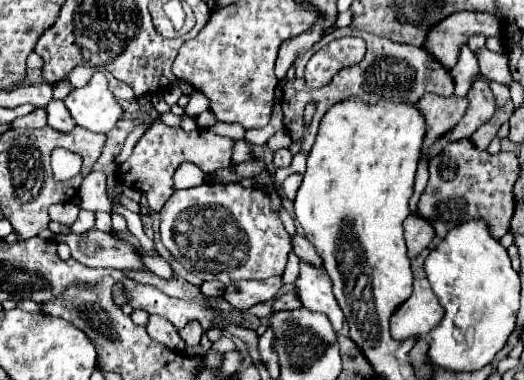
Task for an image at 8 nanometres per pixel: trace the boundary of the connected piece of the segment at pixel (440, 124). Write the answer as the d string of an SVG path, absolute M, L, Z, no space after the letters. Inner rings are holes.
M423 94L419 100L419 108L423 110L425 122L427 122L425 146L429 146L435 138L449 132L451 126L455 126L459 122L459 118L465 116L467 106L469 106L467 96L443 98L437 94Z

